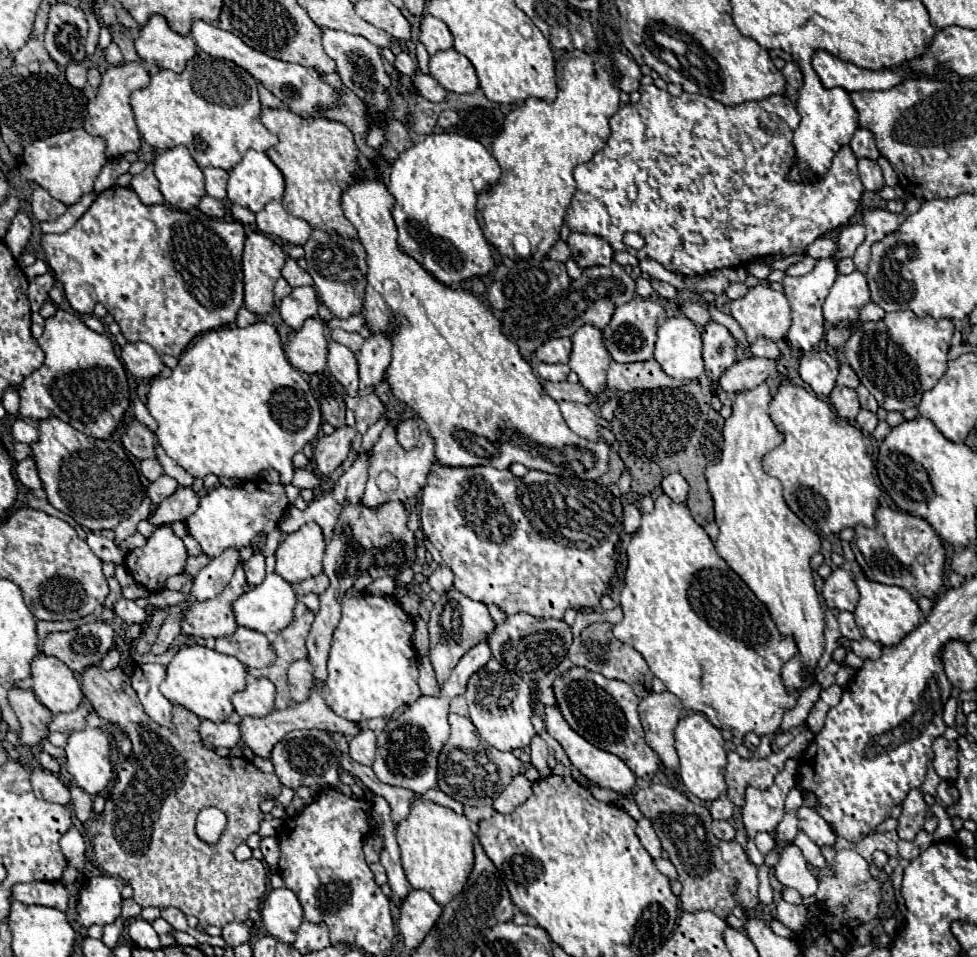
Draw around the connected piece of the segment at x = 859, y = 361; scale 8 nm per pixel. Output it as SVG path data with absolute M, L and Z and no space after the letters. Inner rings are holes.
M912 310L890 312L880 322L864 322L856 328L844 344L844 354L880 408L904 412L916 408L922 394L944 376L952 332L954 324L950 320L918 318Z

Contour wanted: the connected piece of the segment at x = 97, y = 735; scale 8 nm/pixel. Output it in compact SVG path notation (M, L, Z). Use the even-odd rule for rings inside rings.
M90 712L86 716L86 726L78 732L72 732L66 740L66 758L68 758L68 772L72 774L72 780L78 788L82 788L84 792L88 792L90 796L96 796L98 792L102 792L110 778L112 778L112 766L108 760L108 752L110 752L110 740L106 736L106 732L100 728L100 718L96 712Z

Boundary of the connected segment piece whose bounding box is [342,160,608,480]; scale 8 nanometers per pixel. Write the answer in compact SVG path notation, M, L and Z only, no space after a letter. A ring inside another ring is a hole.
M372 160L368 164L368 168L364 168L364 174L360 178L356 178L356 182L352 182L342 196L342 208L344 208L344 216L354 224L354 228L358 230L358 240L362 242L362 246L366 248L366 264L368 264L368 272L366 272L366 292L364 292L364 320L366 326L372 334L386 334L390 344L392 344L392 362L384 374L384 380L388 382L392 394L396 396L396 400L400 400L402 404L406 404L410 410L414 410L418 414L418 418L424 422L426 432L434 438L436 444L436 460L440 460L440 464L448 464L448 466L476 466L476 464L484 464L484 466L494 466L494 468L508 468L514 462L524 464L528 470L540 470L540 472L548 472L548 474L556 474L556 476L576 476L582 480L598 480L606 468L608 468L608 444L602 440L600 444L592 444L588 440L584 440L582 436L576 436L564 422L558 404L546 394L546 390L542 388L538 376L534 374L530 362L520 354L520 348L502 334L502 324L500 320L494 316L490 306L484 306L476 296L472 296L470 292L462 290L462 288L450 288L446 284L442 284L440 280L436 280L420 262L416 262L412 256L408 256L406 252L400 250L396 238L396 224L392 218L392 208L394 208L394 196L388 192L386 184L382 178L378 178L376 172L376 164L380 164L380 160Z

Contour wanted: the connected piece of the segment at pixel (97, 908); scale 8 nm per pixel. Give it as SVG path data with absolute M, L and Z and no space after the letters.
M94 876L88 878L80 890L76 904L78 924L88 928L92 924L110 924L120 916L122 908L122 880L112 876Z

